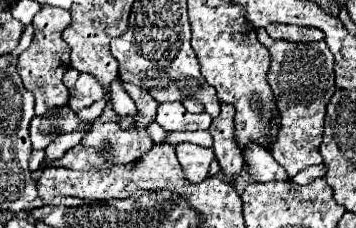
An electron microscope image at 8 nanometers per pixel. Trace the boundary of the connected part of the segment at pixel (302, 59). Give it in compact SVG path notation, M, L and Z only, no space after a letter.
M256 29L258 41L270 51L272 63L268 71L268 83L272 87L276 107L282 115L282 127L278 141L274 143L272 155L286 169L292 179L296 173L308 165L322 163L318 147L322 143L322 125L326 115L326 105L334 93L334 55L324 41L318 43L288 43L270 39L264 29Z

